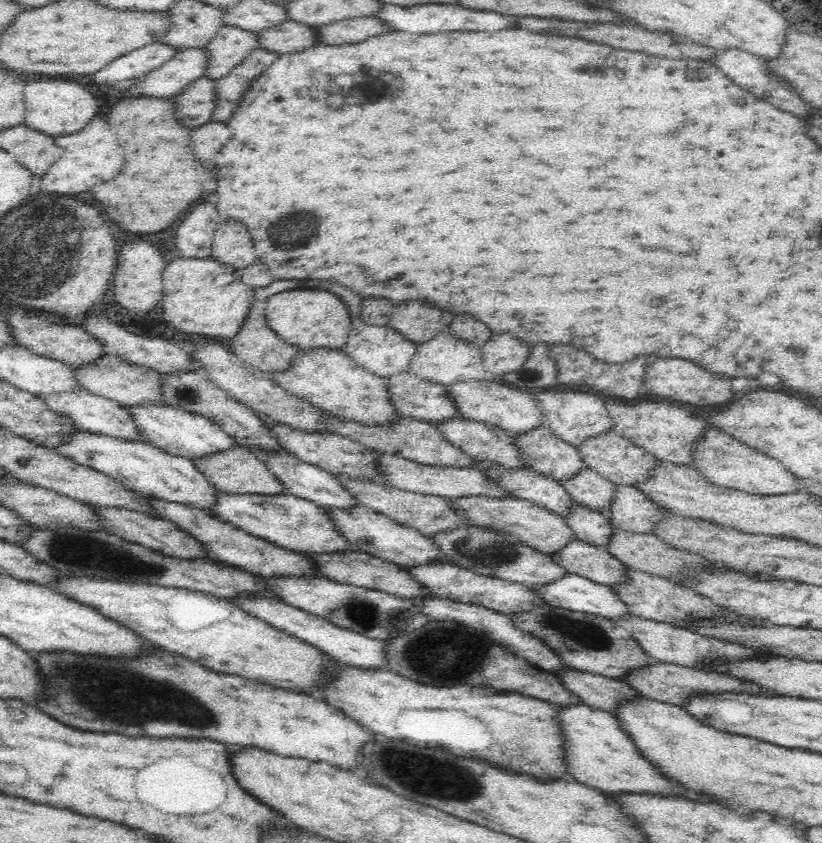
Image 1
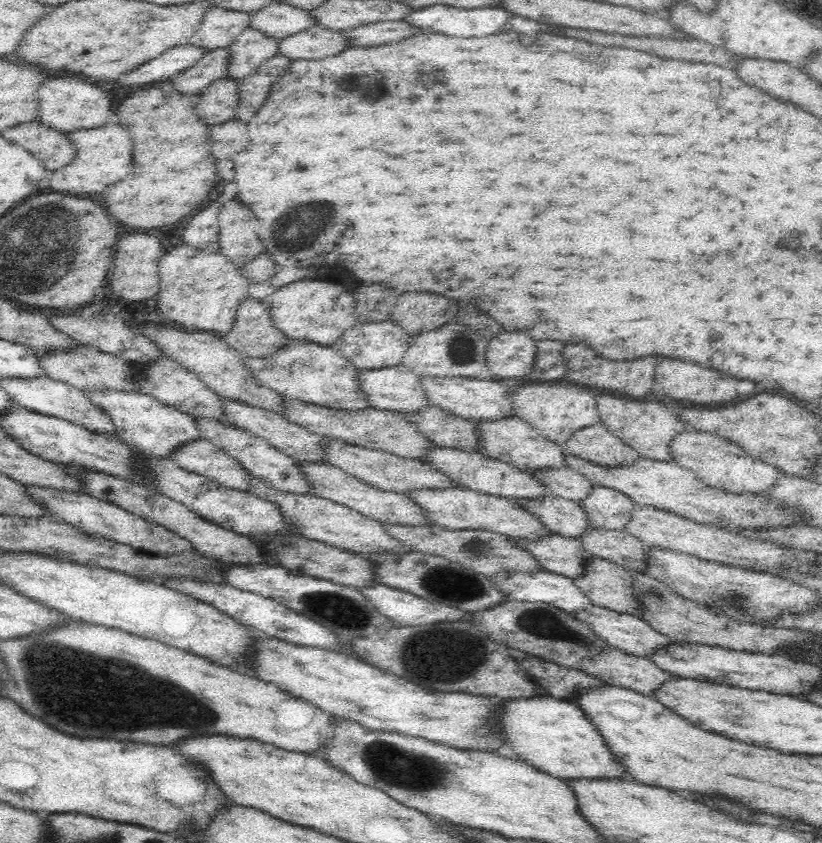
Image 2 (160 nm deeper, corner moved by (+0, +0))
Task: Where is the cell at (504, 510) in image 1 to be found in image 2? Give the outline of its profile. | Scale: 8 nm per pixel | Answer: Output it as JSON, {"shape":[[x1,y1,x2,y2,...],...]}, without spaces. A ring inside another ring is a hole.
{"shape":[[456,487,450,488,420,488,420,490,406,490,404,495,412,499,422,515,426,517,426,522,443,529,457,531,462,529,478,529,488,532,495,532,511,538,527,538,536,540,550,536,551,532,526,509,518,507,510,499,482,494,476,491]]}

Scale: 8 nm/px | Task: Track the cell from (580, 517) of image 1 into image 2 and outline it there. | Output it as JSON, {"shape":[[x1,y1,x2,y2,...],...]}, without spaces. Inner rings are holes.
{"shape":[[546,494,542,498,510,498,534,515,548,531,566,538,577,538,590,526,579,501]]}

